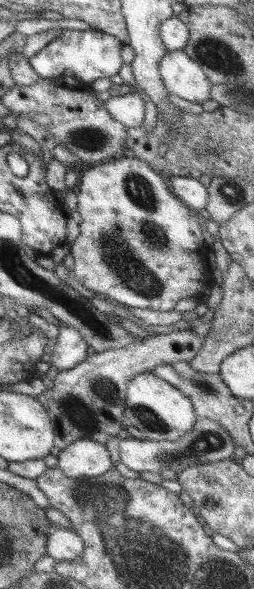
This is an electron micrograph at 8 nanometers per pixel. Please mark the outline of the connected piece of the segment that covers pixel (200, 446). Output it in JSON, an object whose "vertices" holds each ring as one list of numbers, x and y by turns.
{"vertices":[[199,416,194,426,186,434,174,440,144,440,135,439,125,435,120,436,119,456,120,462,134,472,155,472,161,474,164,470,172,470,175,473,182,471,186,467,192,467,195,463,214,463,231,459,234,456,234,439,229,436,217,422,200,418]]}

